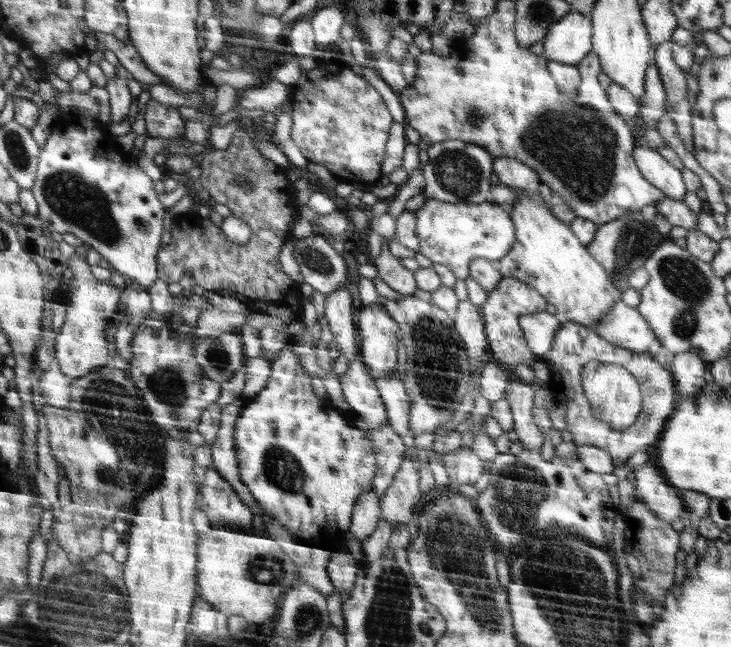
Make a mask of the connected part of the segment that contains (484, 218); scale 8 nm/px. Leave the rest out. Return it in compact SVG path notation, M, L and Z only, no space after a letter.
M435 198L416 210L418 255L429 262L445 264L463 281L470 276L472 260L480 257L496 262L503 259L517 242L516 224L507 207L486 201L480 204L452 204Z

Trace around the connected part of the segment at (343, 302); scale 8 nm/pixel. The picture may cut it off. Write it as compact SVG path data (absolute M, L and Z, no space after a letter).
M338 287L325 298L324 314L333 340L338 343L340 354L351 361L358 358L360 348L356 344L356 328L352 319L352 297L346 287Z

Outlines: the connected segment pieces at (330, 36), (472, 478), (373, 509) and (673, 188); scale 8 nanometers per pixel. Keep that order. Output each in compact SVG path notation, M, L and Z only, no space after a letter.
M323 5L310 16L318 50L329 49L339 41L342 25L347 18L337 5Z
M460 448L441 457L454 487L460 484L474 485L483 474L485 464L470 448Z
M370 489L364 493L364 496L360 495L360 500L356 499L355 503L356 508L354 508L354 514L351 515L350 529L346 534L354 536L358 542L364 542L378 525L379 496L374 489Z
M640 145L634 150L639 172L655 188L660 189L670 199L682 201L687 193L686 182L679 168L672 165L650 147Z

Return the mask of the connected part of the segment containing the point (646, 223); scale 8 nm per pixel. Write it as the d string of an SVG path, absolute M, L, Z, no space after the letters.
M630 211L611 223L600 225L594 240L587 245L587 249L603 265L612 278L612 282L622 292L622 290L628 288L627 276L633 270L642 267L652 251L666 239L667 237L658 232L652 220L646 220L640 211Z

